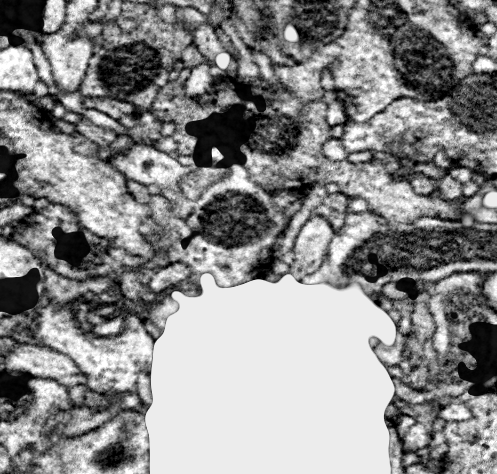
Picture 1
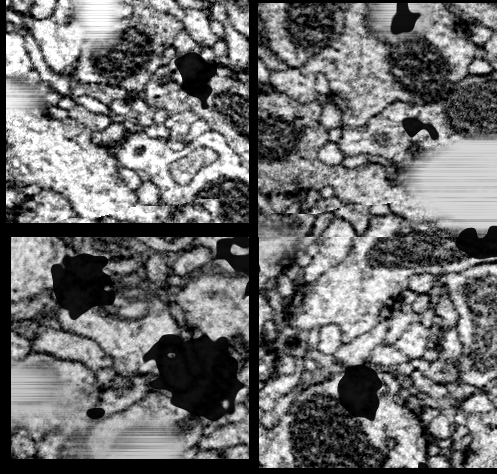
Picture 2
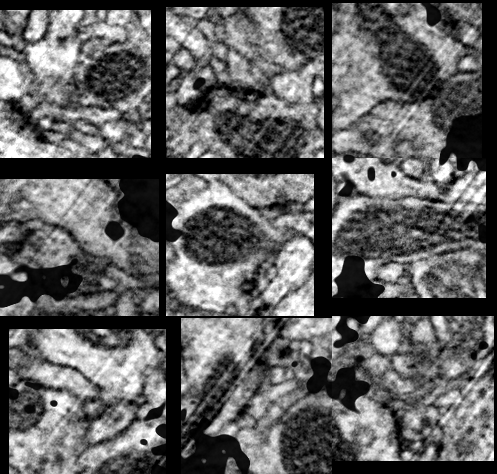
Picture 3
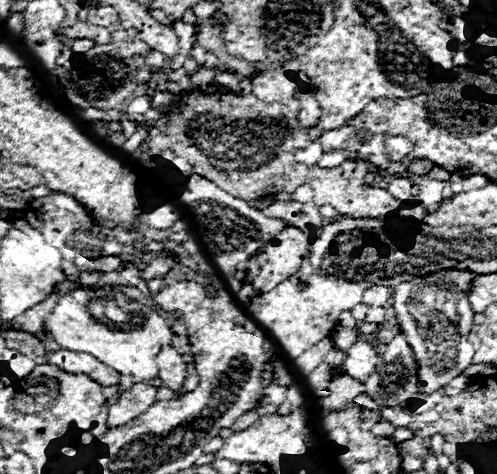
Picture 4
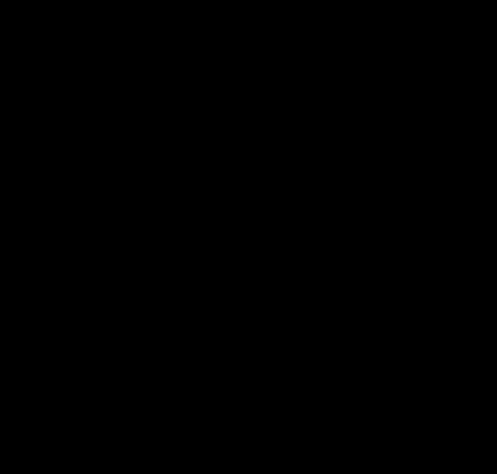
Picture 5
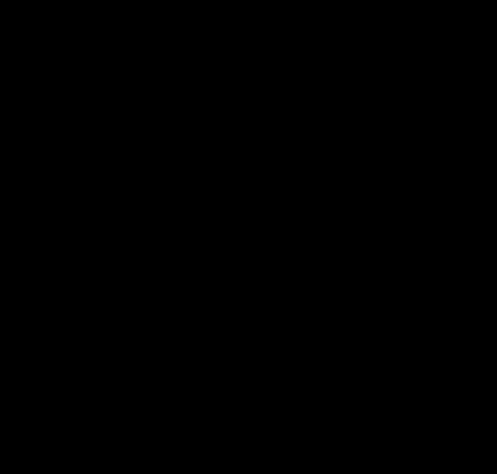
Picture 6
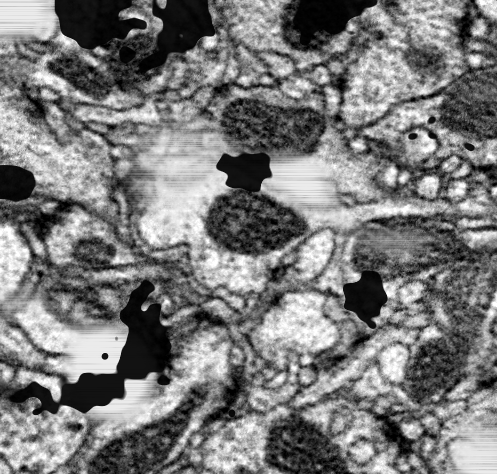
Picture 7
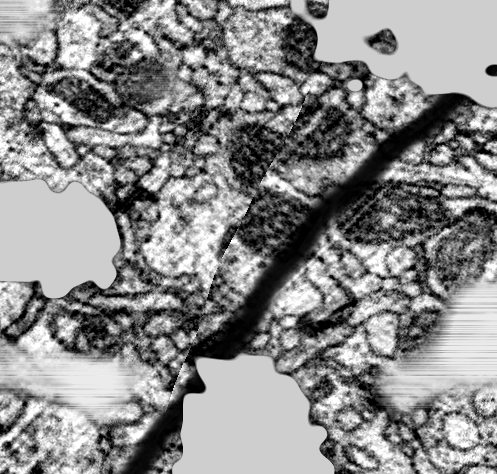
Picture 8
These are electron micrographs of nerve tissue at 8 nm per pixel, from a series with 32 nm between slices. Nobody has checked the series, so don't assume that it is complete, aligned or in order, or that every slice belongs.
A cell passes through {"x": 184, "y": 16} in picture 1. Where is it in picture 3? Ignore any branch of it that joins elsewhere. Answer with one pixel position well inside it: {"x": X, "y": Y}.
{"x": 209, "y": 29}

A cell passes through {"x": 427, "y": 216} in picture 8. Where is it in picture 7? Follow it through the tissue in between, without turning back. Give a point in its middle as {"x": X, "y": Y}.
{"x": 378, "y": 258}

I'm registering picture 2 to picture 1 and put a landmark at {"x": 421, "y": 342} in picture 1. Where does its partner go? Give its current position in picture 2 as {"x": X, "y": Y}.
{"x": 444, "y": 334}

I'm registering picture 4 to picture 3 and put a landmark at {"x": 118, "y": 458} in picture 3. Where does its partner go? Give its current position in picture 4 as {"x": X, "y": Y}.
{"x": 134, "y": 444}

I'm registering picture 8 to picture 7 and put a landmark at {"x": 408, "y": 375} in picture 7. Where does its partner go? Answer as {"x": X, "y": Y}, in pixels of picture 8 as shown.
{"x": 398, "y": 345}

